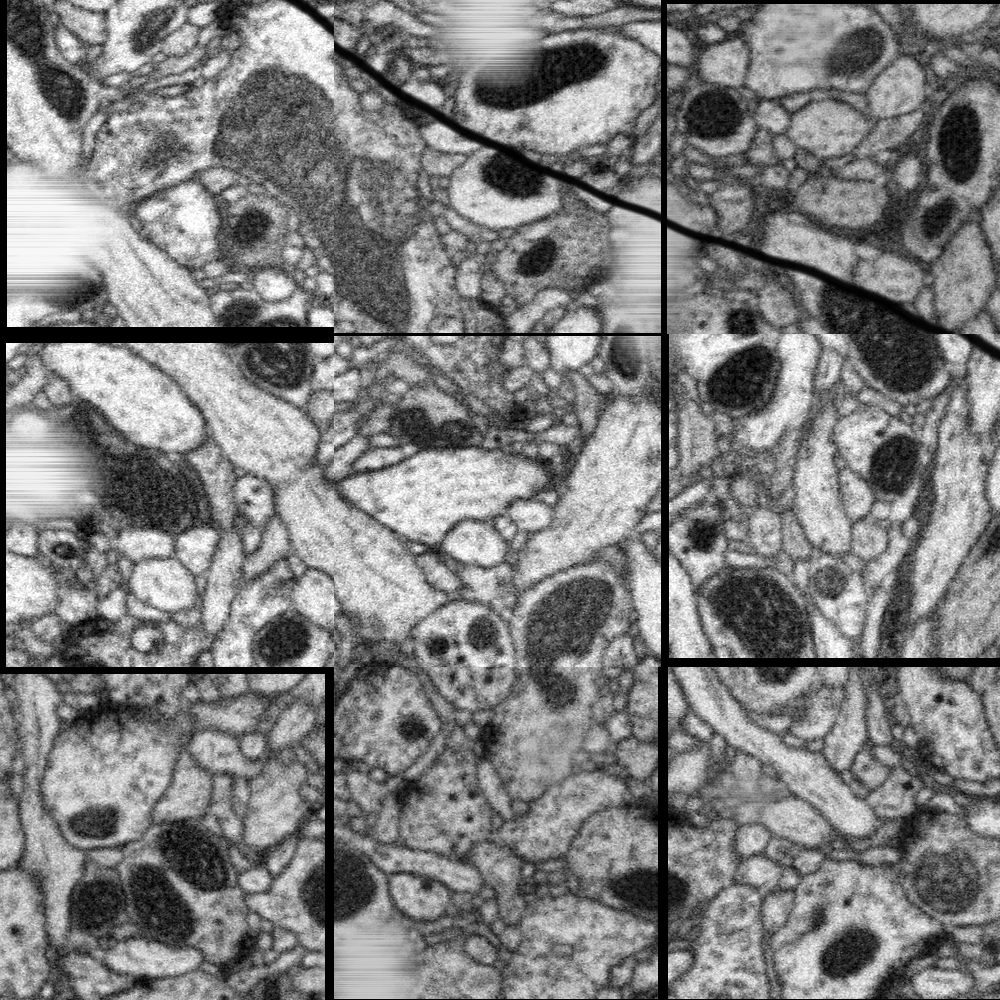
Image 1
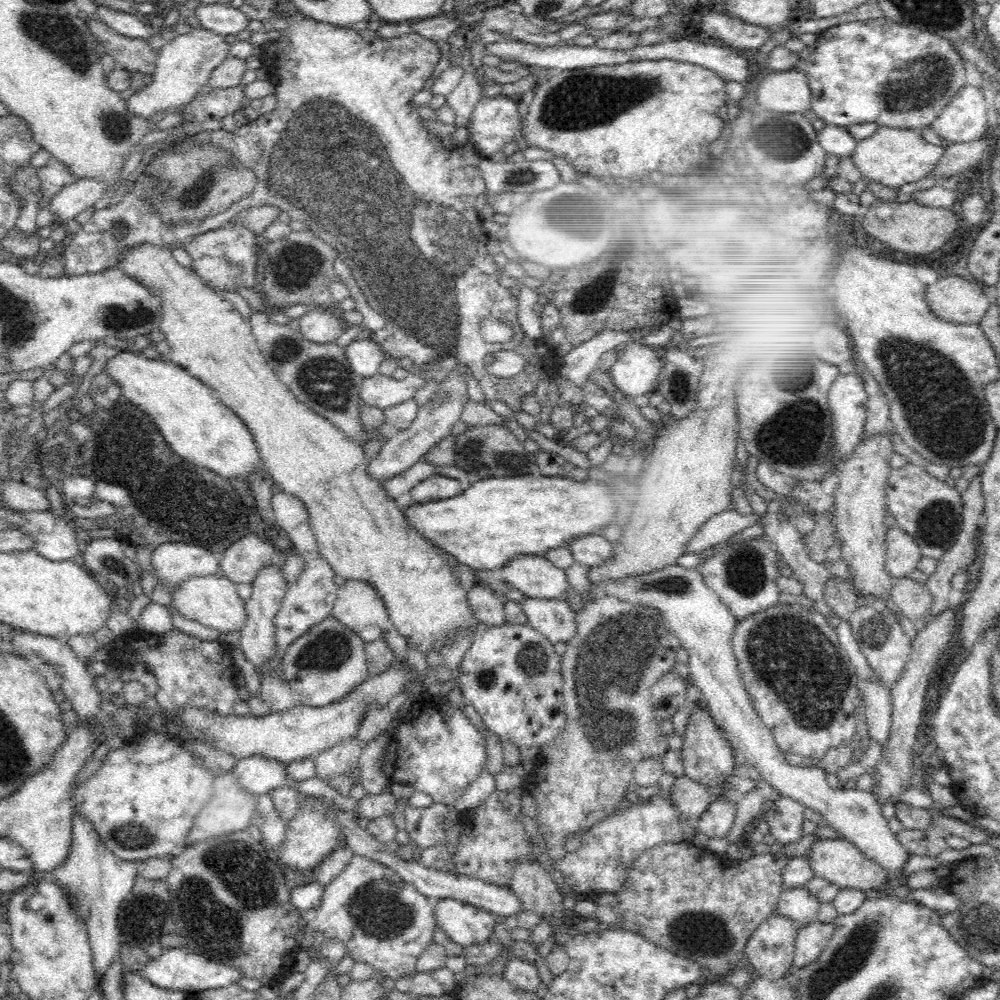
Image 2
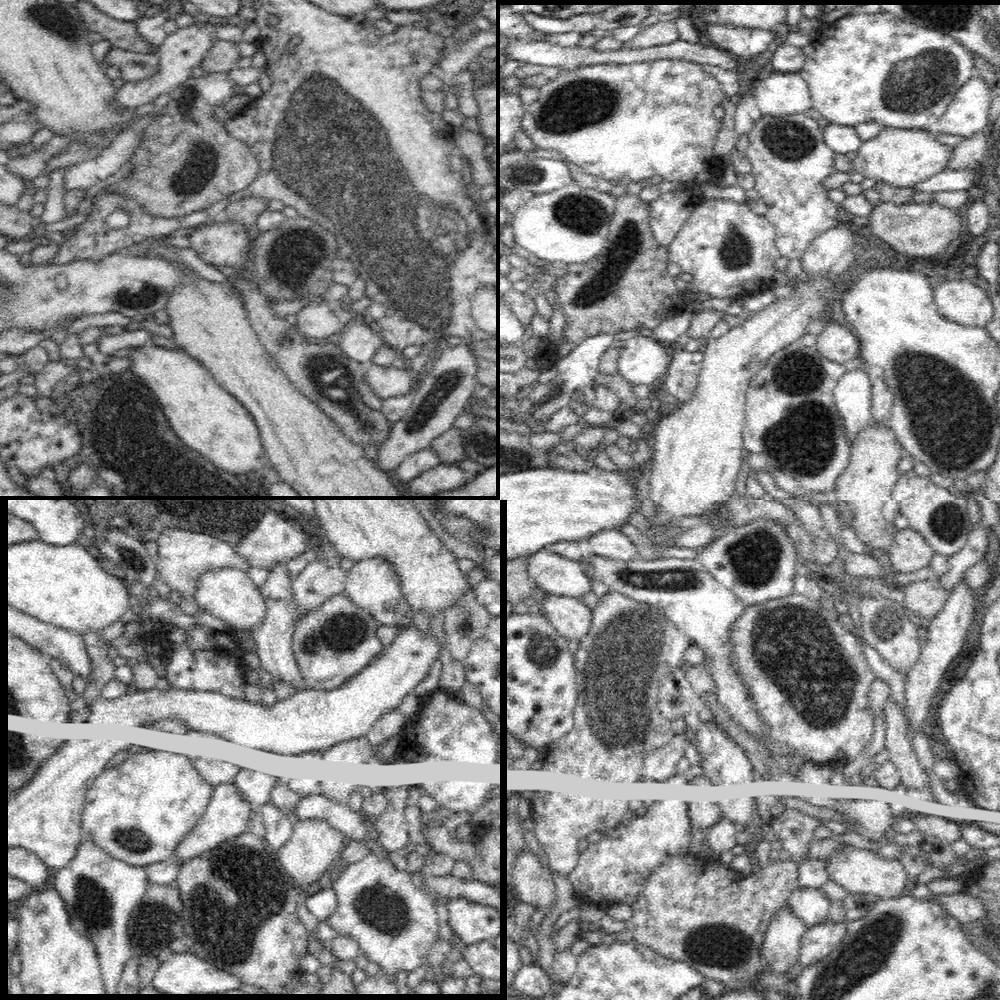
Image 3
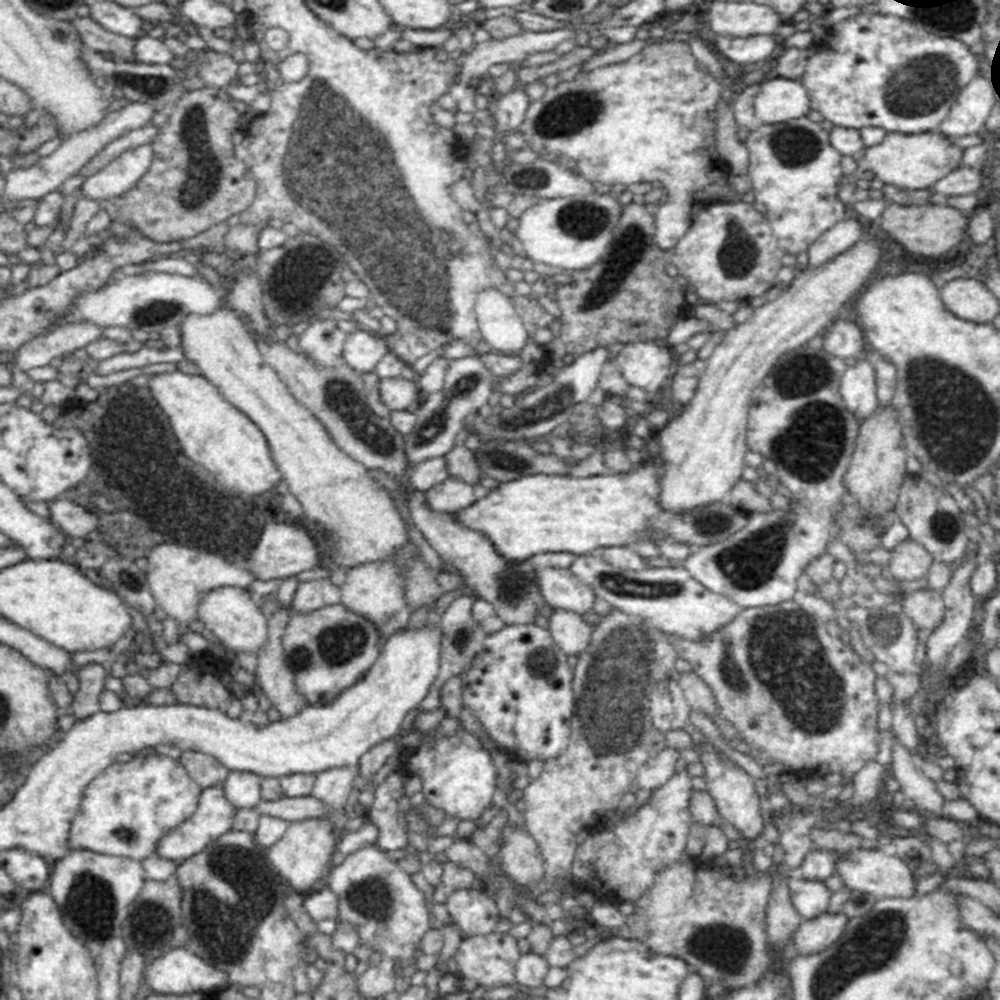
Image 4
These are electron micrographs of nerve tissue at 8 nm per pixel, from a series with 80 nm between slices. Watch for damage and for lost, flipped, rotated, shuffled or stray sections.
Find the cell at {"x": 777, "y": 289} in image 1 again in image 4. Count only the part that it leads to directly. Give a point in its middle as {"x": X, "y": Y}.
{"x": 844, "y": 340}

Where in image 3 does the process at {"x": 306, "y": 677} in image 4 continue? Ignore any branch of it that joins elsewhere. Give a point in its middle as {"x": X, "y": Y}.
{"x": 335, "y": 642}

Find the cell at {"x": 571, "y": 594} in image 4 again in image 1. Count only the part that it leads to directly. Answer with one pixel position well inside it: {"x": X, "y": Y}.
{"x": 475, "y": 543}

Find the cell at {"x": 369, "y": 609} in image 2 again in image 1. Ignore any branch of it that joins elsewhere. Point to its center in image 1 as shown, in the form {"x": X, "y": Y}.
{"x": 317, "y": 596}

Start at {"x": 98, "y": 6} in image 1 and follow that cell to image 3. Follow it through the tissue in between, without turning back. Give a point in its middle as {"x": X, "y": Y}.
{"x": 108, "y": 1}

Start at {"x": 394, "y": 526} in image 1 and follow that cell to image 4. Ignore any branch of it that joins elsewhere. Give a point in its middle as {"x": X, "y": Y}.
{"x": 531, "y": 515}

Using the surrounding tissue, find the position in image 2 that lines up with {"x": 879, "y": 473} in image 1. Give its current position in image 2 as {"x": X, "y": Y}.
{"x": 920, "y": 527}

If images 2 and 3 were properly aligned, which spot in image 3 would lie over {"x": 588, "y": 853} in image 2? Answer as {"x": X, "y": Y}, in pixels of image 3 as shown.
{"x": 593, "y": 861}

